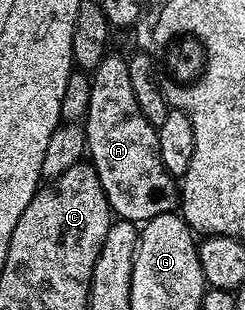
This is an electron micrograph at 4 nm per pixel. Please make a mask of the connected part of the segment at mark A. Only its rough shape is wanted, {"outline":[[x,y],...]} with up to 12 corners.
{"outline":[[126,57],[90,75],[86,153],[112,215],[180,205]]}

